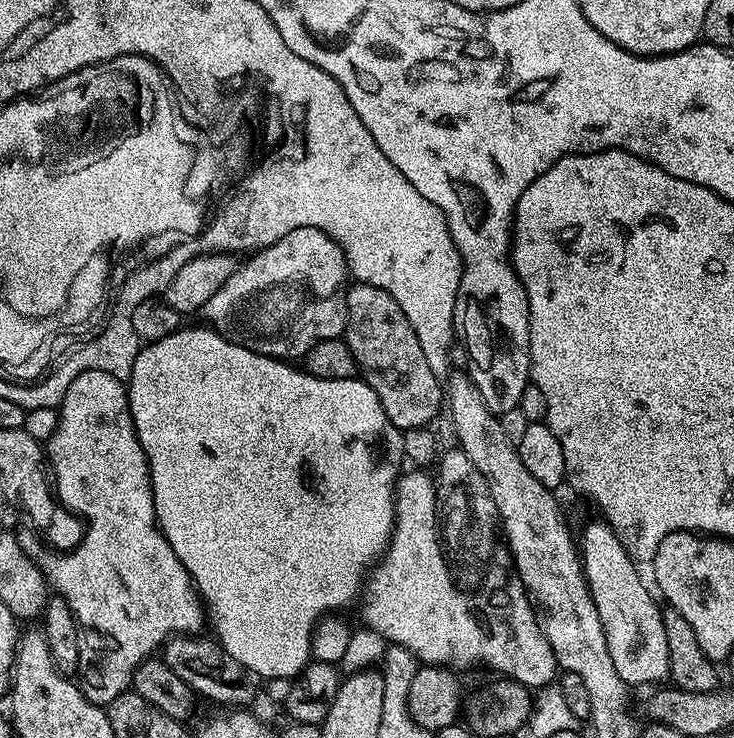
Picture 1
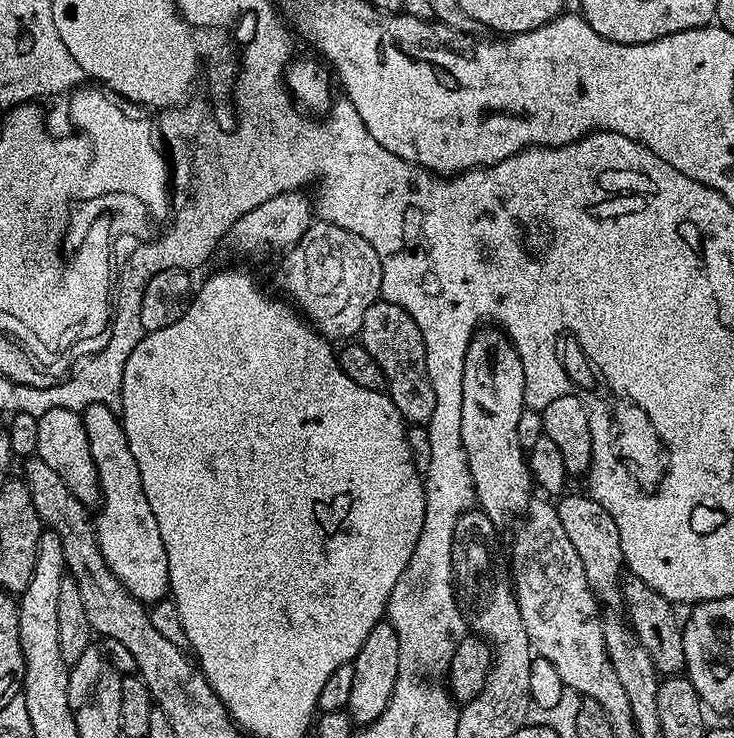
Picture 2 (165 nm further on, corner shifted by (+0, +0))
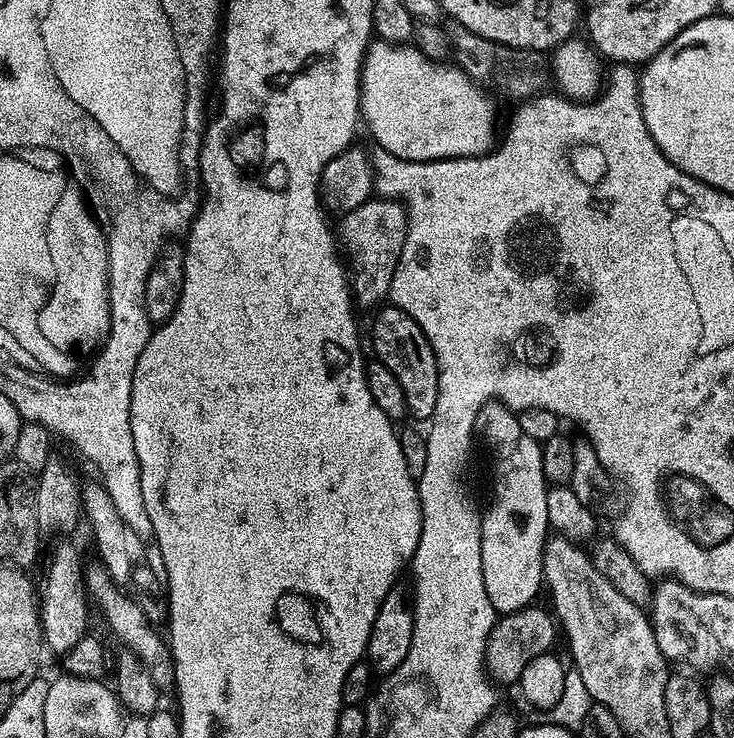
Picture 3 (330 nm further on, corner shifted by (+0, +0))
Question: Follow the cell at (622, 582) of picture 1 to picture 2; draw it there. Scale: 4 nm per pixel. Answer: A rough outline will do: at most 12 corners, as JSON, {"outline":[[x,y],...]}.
{"outline":[[591,496],[556,513],[601,605],[619,605],[626,565],[614,518]]}

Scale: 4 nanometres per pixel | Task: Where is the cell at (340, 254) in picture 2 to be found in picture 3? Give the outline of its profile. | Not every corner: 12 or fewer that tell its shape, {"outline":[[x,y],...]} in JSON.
{"outline":[[395,200],[343,213],[338,244],[359,307],[388,296],[408,233]]}

